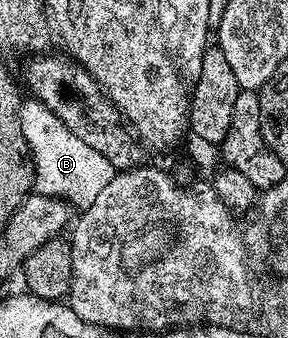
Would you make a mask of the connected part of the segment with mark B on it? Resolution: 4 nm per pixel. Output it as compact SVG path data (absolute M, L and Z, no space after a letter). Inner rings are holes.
M35 98L24 99L20 106L20 122L23 136L32 152L33 165L36 168L34 193L41 196L58 196L72 207L83 210L95 202L96 195L110 182L117 171L109 160L80 141L61 119L55 117Z

